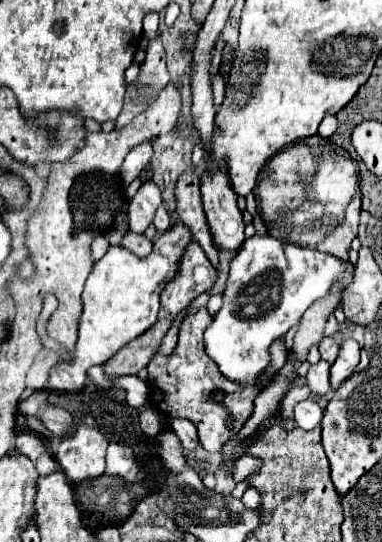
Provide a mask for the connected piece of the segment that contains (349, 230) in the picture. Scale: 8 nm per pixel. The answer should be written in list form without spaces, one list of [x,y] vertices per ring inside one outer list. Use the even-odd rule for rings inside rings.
[[[345,214],[345,220],[337,228],[333,228],[323,242],[317,244],[317,250],[335,256],[341,262],[349,260],[349,248],[353,238],[357,236],[357,226],[359,226],[359,214]]]

